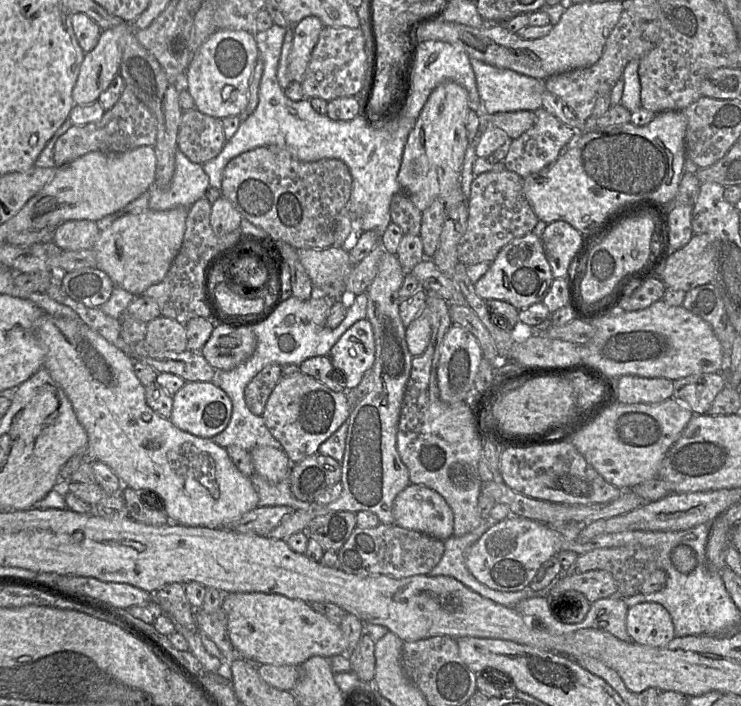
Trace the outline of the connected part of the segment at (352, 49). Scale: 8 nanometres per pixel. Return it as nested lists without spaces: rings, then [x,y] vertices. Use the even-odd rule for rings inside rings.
[[[324,27],[319,35],[318,42],[311,53],[310,61],[306,73],[304,75],[304,80],[301,83],[301,87],[304,93],[304,99],[318,97],[328,102],[330,100],[340,97],[357,95],[364,85],[364,79],[367,71],[369,77],[371,64],[372,64],[372,39],[371,39],[370,58],[368,58],[365,51],[364,35],[360,28]]]

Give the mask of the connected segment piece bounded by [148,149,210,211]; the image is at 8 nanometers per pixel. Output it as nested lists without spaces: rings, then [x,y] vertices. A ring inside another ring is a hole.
[[[179,149],[175,154],[175,171],[169,190],[162,191],[154,183],[149,188],[149,209],[166,211],[177,207],[190,208],[205,197],[210,187],[202,164],[191,162]]]

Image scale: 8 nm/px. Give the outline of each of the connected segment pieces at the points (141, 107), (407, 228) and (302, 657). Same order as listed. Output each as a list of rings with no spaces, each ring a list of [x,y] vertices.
[[[125,86],[121,97],[112,107],[105,111],[101,120],[83,125],[72,125],[63,135],[61,135],[54,145],[55,167],[63,166],[89,152],[98,151],[102,153],[124,153],[139,146],[154,147],[157,137],[157,121],[148,107],[142,103],[134,94],[132,89]]]
[[[405,191],[396,193],[390,202],[391,221],[397,224],[403,234],[419,235],[422,212],[413,204]]]
[[[232,592],[224,594],[221,607],[227,615],[227,631],[231,644],[240,657],[253,664],[299,666],[313,656],[331,658],[346,652],[346,640],[340,625],[314,611],[303,600],[290,599],[281,594]]]

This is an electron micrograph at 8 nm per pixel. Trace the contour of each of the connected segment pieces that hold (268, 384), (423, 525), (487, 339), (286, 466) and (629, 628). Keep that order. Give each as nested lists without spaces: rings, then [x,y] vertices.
[[[270,364],[248,383],[244,391],[244,398],[254,415],[262,416],[266,402],[281,378],[282,366]]]
[[[410,483],[394,499],[394,524],[445,541],[453,534],[453,512],[436,491]]]
[[[467,304],[450,305],[449,315],[453,325],[462,326],[476,337],[482,349],[483,357],[492,364],[493,368],[500,368],[508,361],[513,361],[500,358],[494,339],[476,313]]]
[[[257,446],[250,450],[254,471],[271,483],[289,479],[292,463],[283,449]]]
[[[655,602],[630,607],[626,615],[626,631],[632,642],[653,648],[666,647],[675,638],[671,615]]]

